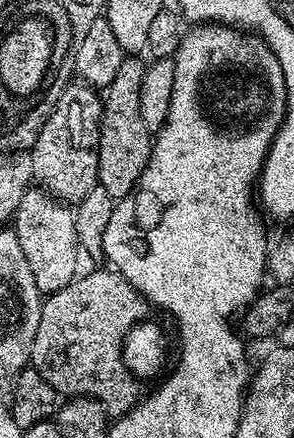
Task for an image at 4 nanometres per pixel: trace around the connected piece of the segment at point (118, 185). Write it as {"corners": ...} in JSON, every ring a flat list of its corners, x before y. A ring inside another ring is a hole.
{"corners":[[125,56,122,67,114,74,114,80,103,90,104,110,100,121,100,142,98,143,98,184,113,199,130,195,138,183,142,171,152,154,153,130,142,119,142,79,146,68,143,56]]}

